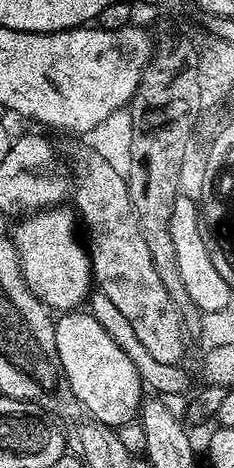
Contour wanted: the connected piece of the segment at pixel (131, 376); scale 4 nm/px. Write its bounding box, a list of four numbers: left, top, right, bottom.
[55,312,142,428]

